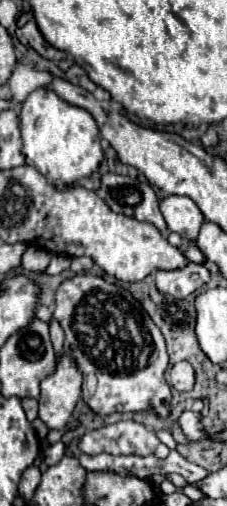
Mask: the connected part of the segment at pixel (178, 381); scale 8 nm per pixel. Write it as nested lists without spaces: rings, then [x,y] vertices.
[[[177,362],[169,372],[169,386],[179,392],[185,392],[191,390],[193,384],[195,384],[195,372],[189,366],[189,362]]]

